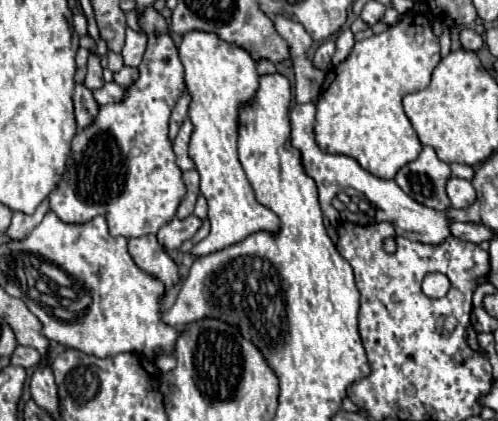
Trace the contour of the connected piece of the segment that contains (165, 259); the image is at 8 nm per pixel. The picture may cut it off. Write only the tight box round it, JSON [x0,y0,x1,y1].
[129,234,179,292]

